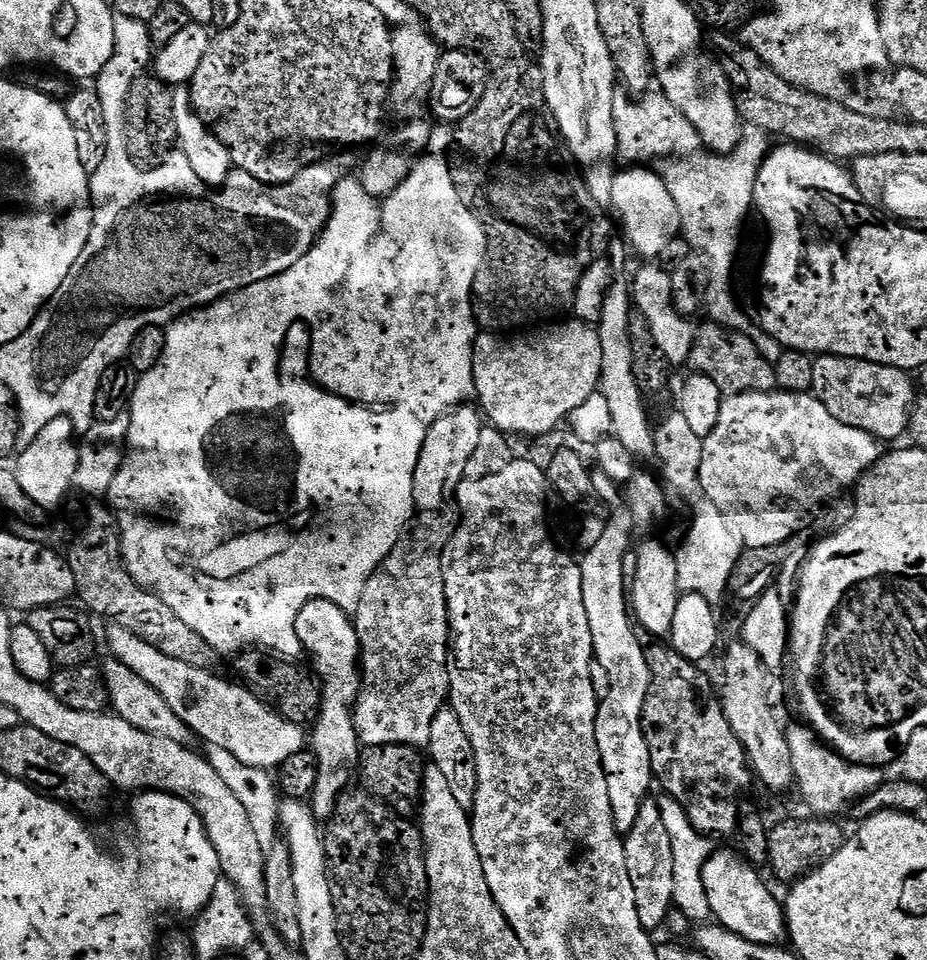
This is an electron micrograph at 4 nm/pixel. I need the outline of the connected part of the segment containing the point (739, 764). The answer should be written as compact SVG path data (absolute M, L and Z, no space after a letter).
M653 644L656 645L647 649L652 681L641 714L652 775L668 791L665 793L684 807L701 834L709 838L731 832L733 835L742 811L739 796L754 784L748 756L734 730L730 730L723 703L719 699L708 700L712 688L700 668L671 646Z

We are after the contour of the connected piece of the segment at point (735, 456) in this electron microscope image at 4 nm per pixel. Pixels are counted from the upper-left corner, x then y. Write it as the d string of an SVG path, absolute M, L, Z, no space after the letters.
M779 390L774 392L743 392L737 396L727 397L718 414L718 426L714 426L711 434L703 437L703 442L700 472L702 487L706 490L707 497L725 516L727 524L744 544L745 549L778 546L790 539L791 536L795 536L797 532L801 531L803 524L800 523L803 522L804 515L811 508L816 508L819 504L824 504L827 500L842 495L847 488L848 491L855 489L861 478L880 461L882 455L881 441L877 440L875 436L871 436L866 430L846 426L846 422L838 422L838 418L834 418L834 414L830 414L830 410L826 410L826 406L815 394Z

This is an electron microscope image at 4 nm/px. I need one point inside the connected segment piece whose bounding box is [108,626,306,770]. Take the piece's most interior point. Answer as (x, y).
(228, 716)

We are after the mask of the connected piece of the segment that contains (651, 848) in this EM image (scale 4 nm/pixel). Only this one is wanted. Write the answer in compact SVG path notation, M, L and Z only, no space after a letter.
M648 798L638 810L633 828L623 837L626 854L626 871L634 886L634 902L638 906L638 922L649 934L656 934L668 923L668 913L674 908L674 850L670 846L670 834L657 801Z

